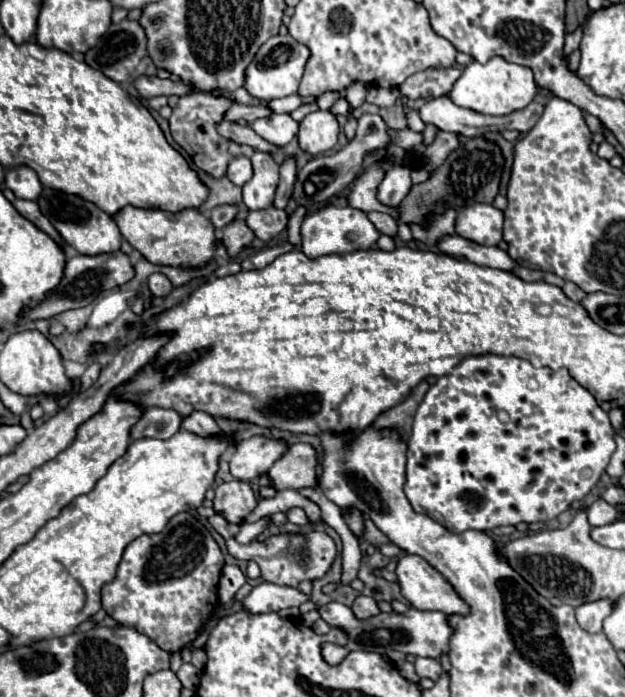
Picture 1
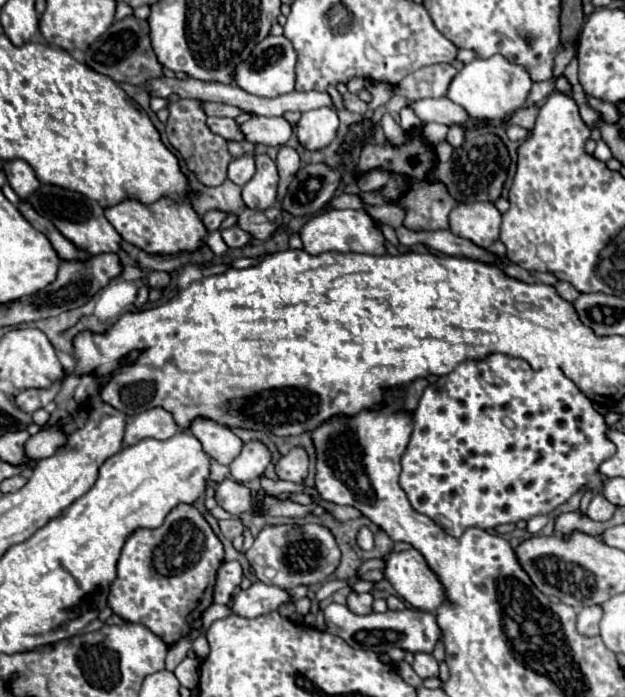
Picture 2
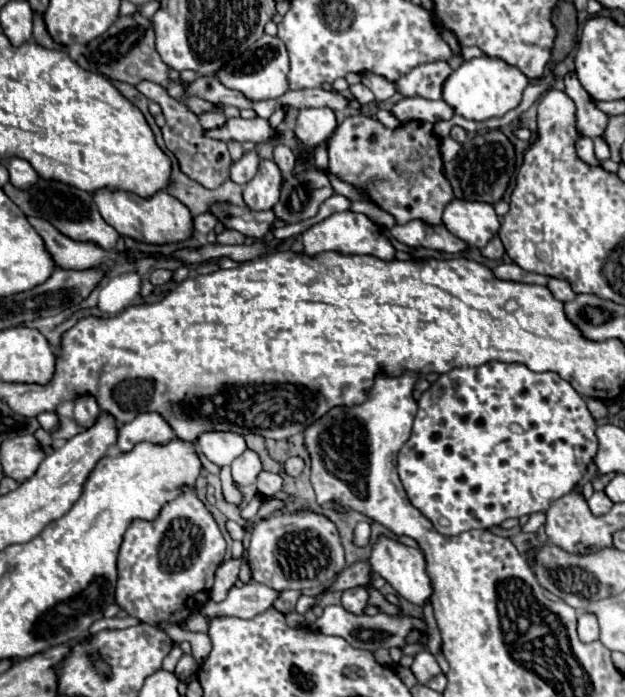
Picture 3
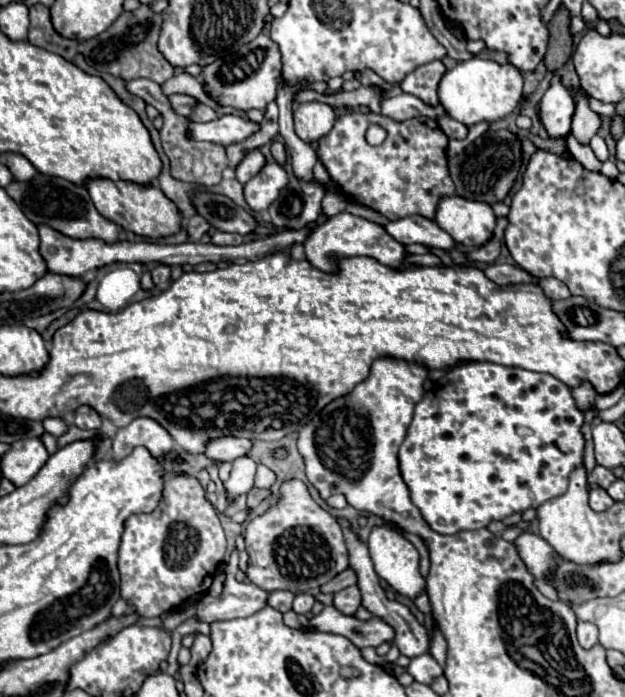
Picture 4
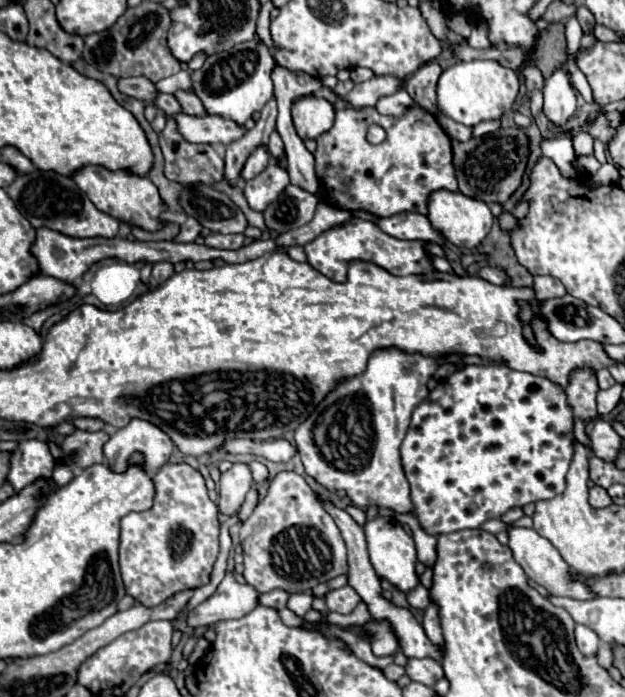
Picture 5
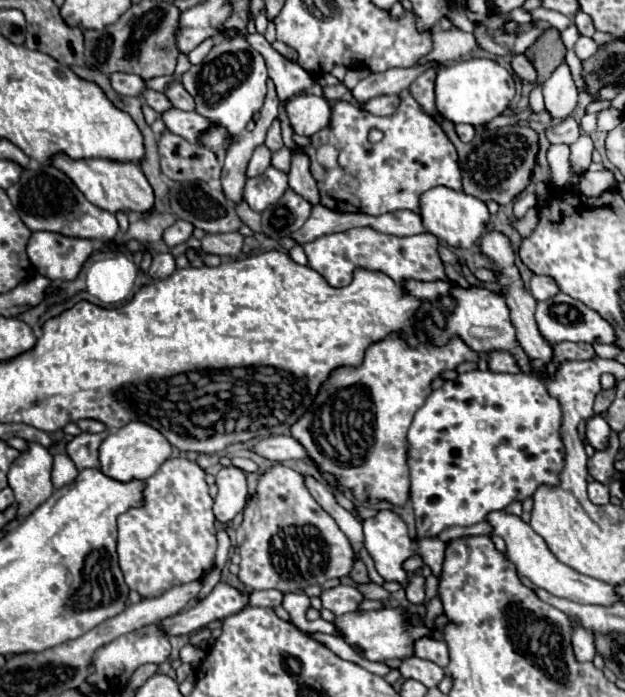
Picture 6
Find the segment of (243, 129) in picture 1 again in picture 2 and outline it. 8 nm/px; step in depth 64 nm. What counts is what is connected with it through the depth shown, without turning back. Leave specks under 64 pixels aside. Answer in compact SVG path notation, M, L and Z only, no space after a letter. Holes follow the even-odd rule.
M208 116L206 118L208 128L214 134L220 134L226 140L244 140L244 134L240 132L238 124L234 118L218 118L218 116Z

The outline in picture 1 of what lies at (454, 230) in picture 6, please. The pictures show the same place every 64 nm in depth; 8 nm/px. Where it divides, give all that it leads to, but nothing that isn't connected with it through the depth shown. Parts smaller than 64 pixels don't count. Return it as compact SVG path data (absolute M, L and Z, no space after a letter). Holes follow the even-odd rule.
M472 204L456 214L456 234L482 246L496 246L502 240L504 214L492 204Z

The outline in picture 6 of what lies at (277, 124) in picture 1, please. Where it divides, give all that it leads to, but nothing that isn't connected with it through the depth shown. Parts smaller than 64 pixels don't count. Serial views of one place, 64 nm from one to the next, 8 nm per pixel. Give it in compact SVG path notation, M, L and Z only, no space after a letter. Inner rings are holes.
M168 108L166 112L160 114L160 120L164 122L164 126L172 134L182 136L188 142L196 142L198 140L198 132L204 132L210 126L196 112L184 112L184 110L178 110L178 108Z

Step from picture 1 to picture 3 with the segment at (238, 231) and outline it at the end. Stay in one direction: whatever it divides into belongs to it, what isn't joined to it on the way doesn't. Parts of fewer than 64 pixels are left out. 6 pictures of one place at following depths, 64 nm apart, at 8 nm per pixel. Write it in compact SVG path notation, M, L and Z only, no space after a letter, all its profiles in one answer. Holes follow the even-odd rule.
M224 230L216 236L216 242L218 244L242 244L244 236L240 232L234 232L234 230Z

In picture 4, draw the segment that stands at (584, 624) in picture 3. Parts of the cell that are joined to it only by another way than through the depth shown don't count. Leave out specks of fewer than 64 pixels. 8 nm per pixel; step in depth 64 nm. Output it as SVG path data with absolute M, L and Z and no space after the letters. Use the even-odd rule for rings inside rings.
M578 622L578 642L584 650L592 648L598 642L598 628L594 628L594 624Z

